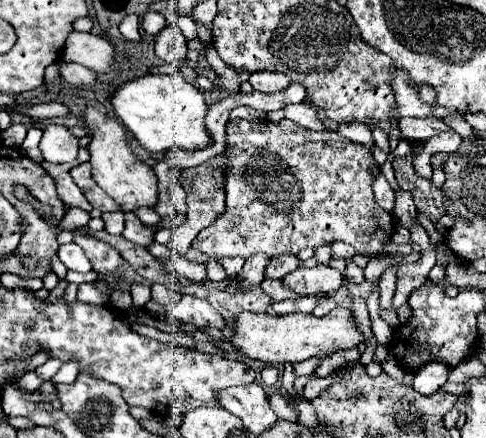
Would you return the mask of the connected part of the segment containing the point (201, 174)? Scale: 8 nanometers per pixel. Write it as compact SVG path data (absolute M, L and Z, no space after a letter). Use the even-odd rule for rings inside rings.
M219 154L215 158L209 158L207 162L195 166L195 168L183 168L175 174L175 180L179 180L185 188L185 202L187 202L187 218L185 222L173 232L173 238L171 242L167 244L171 252L177 252L177 254L185 254L189 248L191 248L191 242L193 238L205 228L209 226L223 210L225 210L225 204L223 204L223 184L225 184L225 176L227 176L227 156L225 154Z

